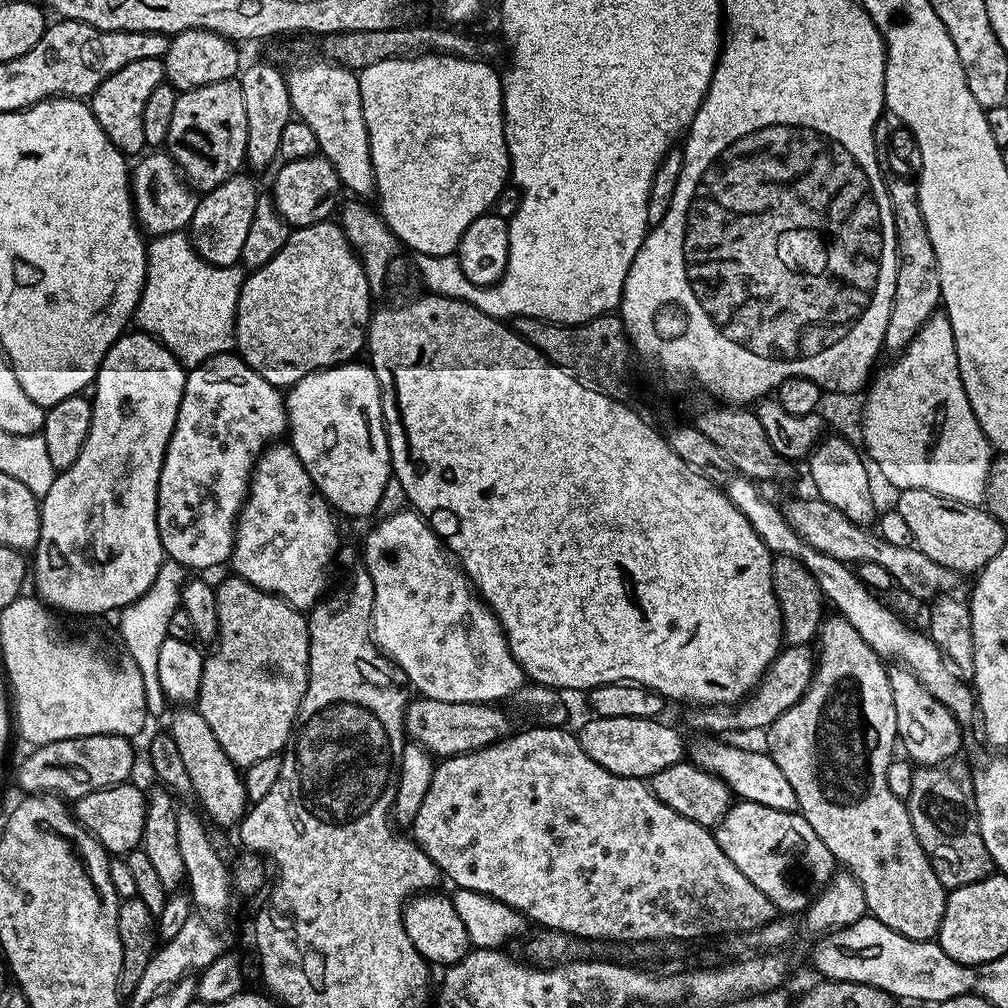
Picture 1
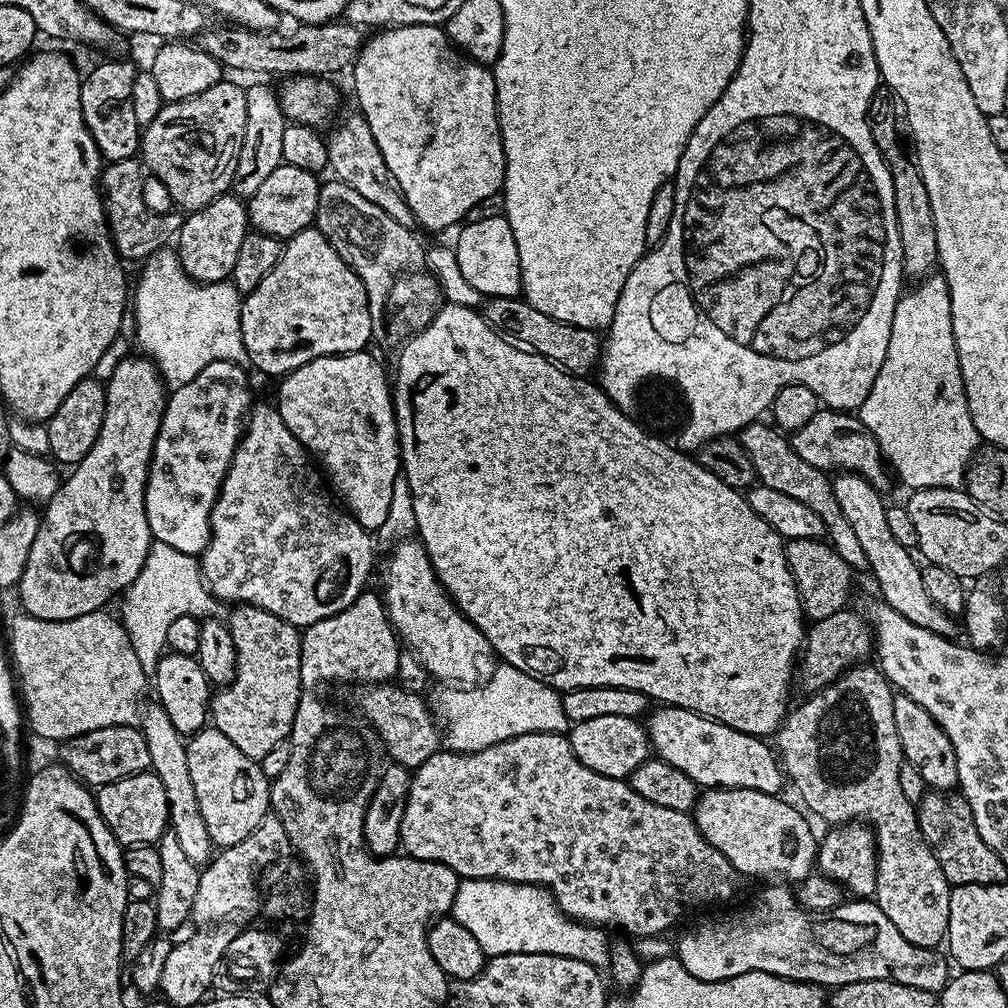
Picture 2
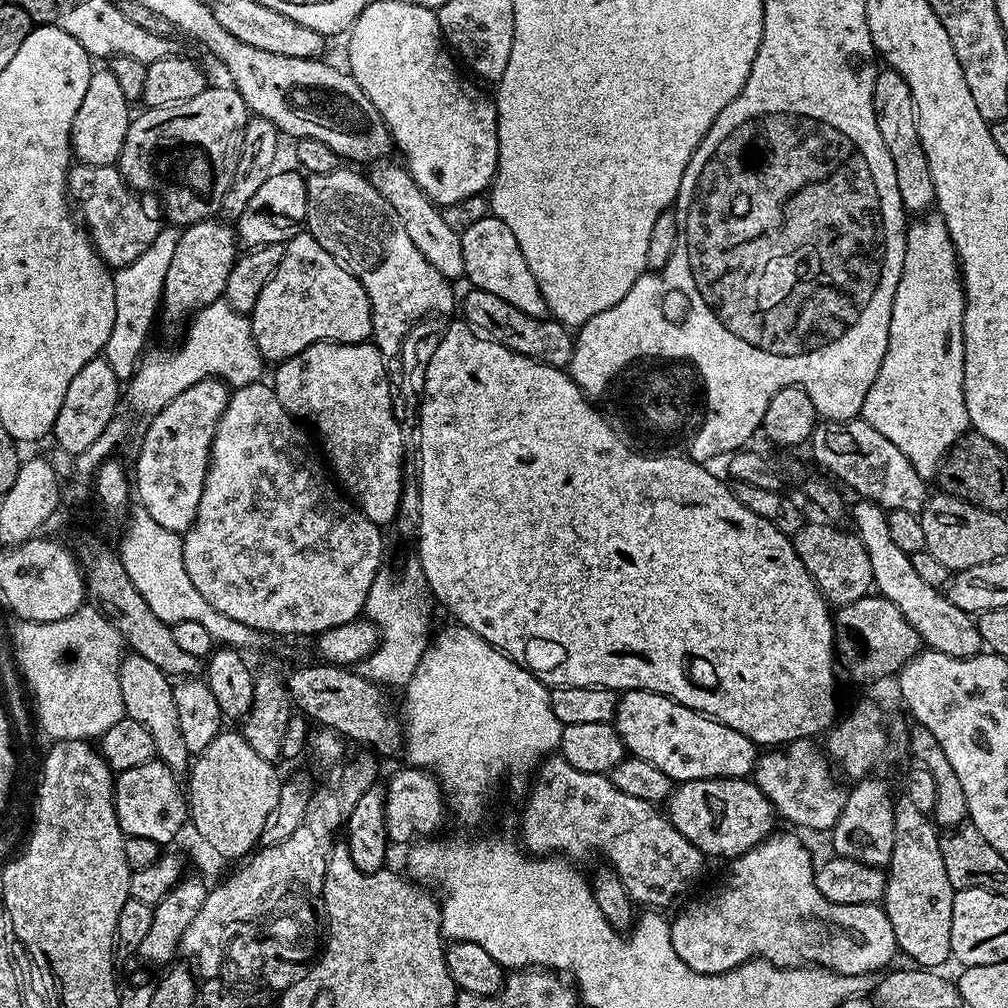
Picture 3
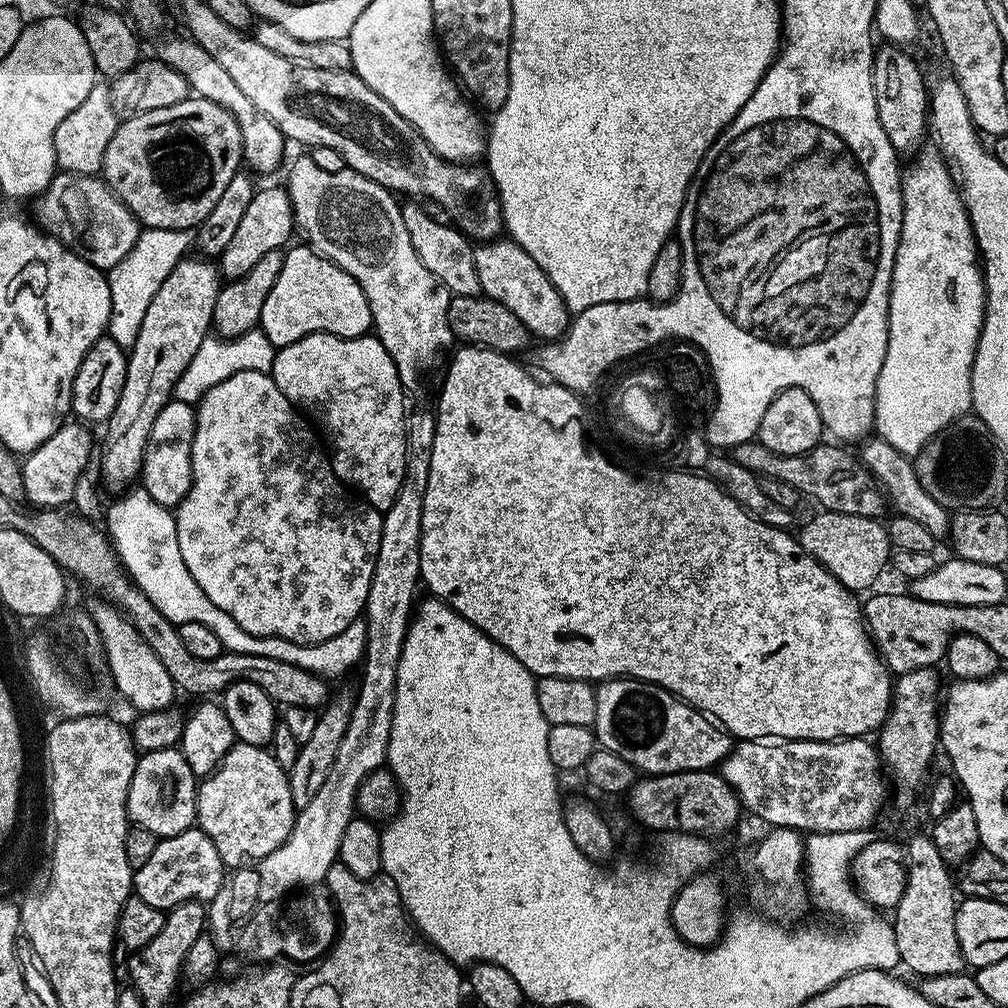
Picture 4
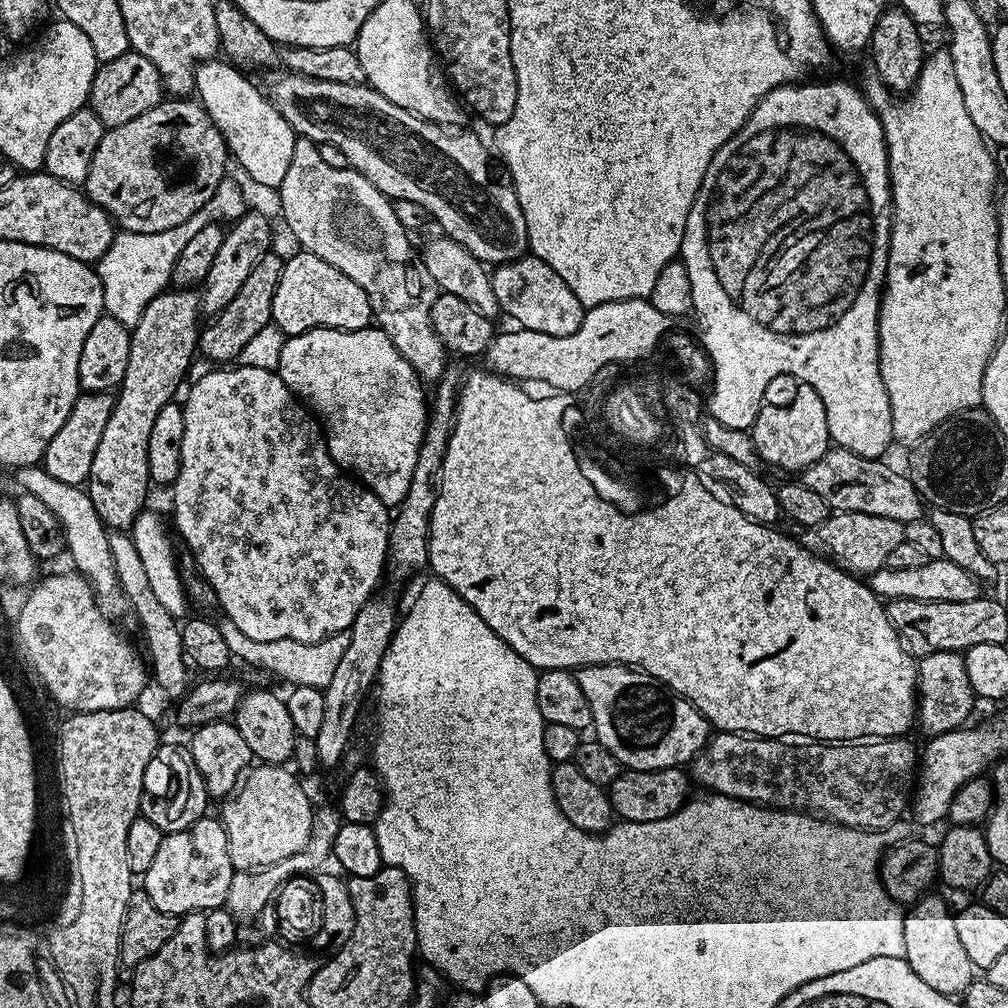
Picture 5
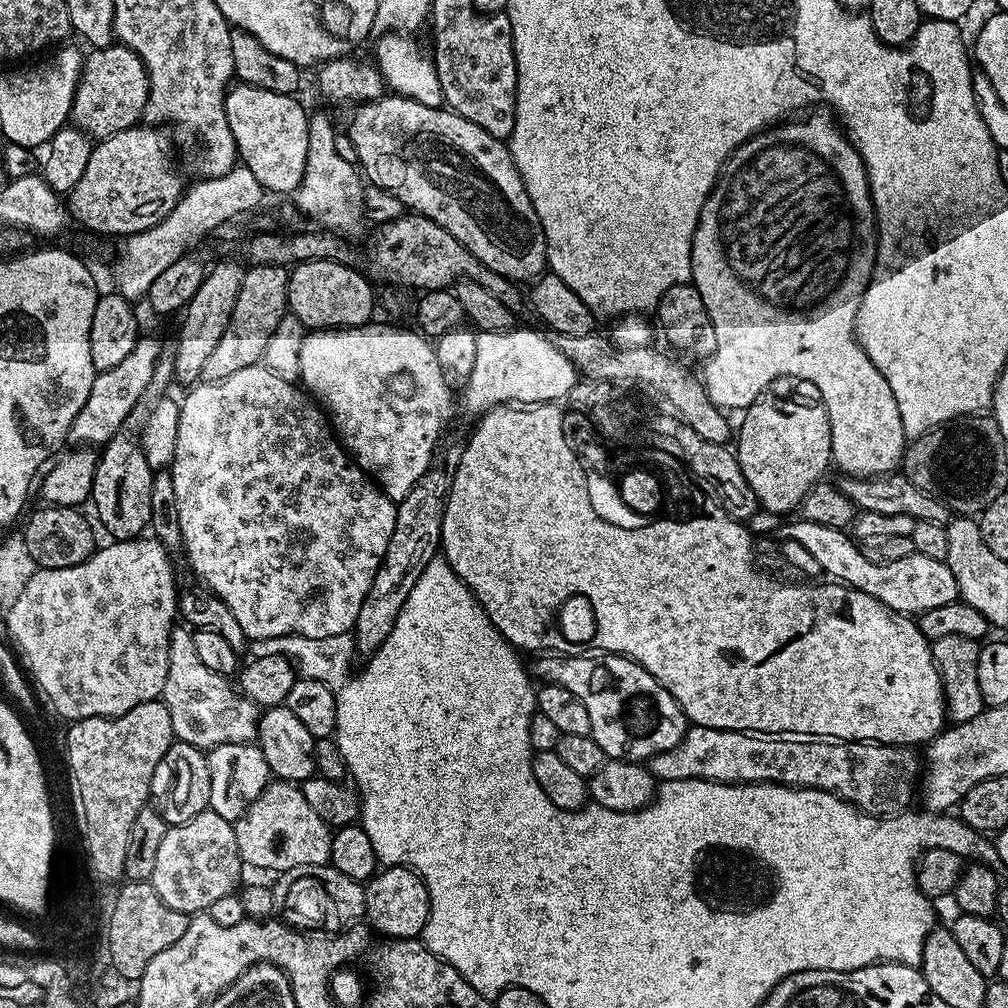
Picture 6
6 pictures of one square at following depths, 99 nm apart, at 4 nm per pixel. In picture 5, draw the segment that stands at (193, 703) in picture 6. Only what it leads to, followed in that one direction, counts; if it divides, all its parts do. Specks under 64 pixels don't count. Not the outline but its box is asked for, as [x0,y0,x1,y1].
[114,556,190,697]

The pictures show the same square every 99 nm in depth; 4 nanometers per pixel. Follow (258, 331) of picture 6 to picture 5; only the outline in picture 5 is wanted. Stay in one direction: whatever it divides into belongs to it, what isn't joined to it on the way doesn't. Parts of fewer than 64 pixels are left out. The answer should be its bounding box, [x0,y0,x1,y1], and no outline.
[198,250,285,362]

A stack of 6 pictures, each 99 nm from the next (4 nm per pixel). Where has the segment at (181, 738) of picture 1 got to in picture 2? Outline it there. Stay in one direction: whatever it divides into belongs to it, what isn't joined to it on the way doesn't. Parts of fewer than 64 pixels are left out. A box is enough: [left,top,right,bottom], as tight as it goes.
[186,726,272,849]

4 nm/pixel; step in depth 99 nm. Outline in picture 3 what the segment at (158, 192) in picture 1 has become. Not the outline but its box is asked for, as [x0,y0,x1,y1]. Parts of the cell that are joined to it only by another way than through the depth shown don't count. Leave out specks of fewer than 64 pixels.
[68,163,161,270]

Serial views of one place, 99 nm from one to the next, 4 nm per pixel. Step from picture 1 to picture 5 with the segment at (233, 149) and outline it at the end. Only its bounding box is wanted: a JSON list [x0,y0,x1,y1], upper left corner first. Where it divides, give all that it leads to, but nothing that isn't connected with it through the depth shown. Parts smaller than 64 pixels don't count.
[83,98,230,234]

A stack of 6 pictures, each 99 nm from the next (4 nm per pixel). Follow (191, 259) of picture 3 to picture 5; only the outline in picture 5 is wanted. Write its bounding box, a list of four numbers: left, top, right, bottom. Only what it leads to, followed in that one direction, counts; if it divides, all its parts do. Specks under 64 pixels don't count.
[87,287,202,529]

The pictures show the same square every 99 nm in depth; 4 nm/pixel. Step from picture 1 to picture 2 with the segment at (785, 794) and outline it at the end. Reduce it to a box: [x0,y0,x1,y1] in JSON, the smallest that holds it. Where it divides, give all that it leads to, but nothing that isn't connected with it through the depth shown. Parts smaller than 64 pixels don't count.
[646,706,786,796]

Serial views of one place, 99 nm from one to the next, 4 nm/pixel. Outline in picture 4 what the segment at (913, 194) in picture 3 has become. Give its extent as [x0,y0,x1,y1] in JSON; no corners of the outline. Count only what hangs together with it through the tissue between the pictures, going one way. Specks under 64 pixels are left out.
[872,42,930,154]

